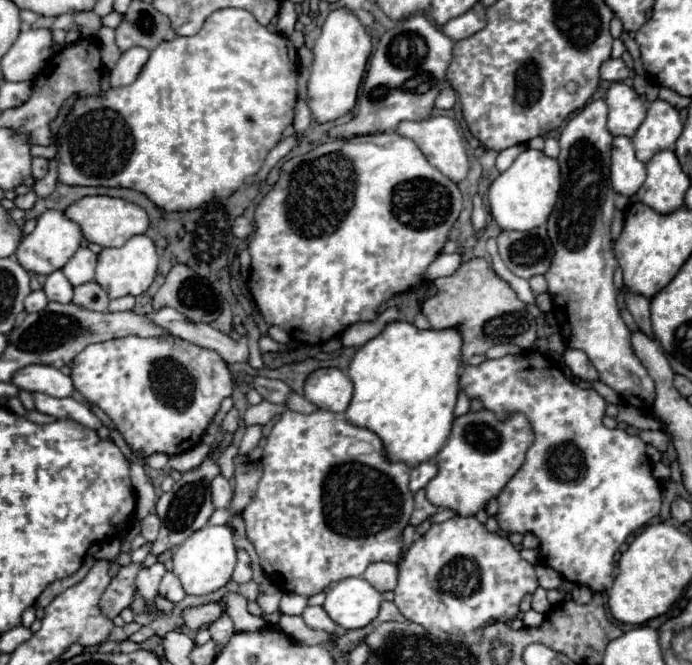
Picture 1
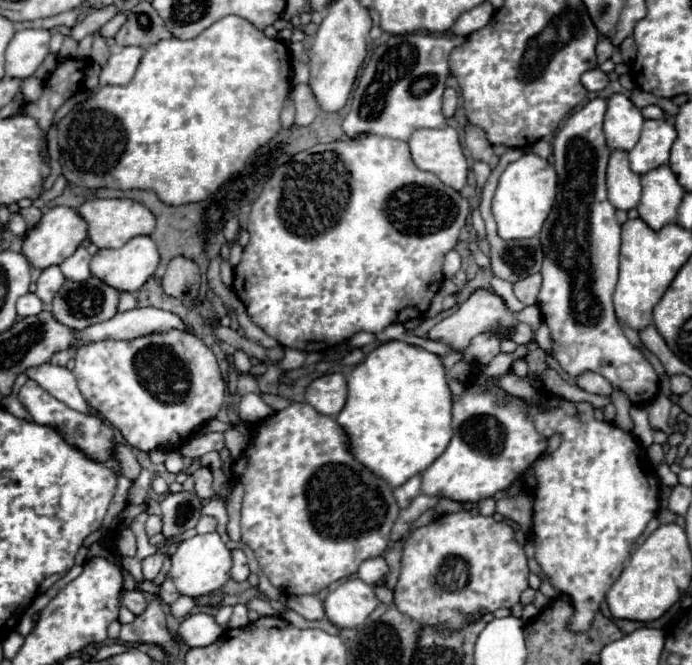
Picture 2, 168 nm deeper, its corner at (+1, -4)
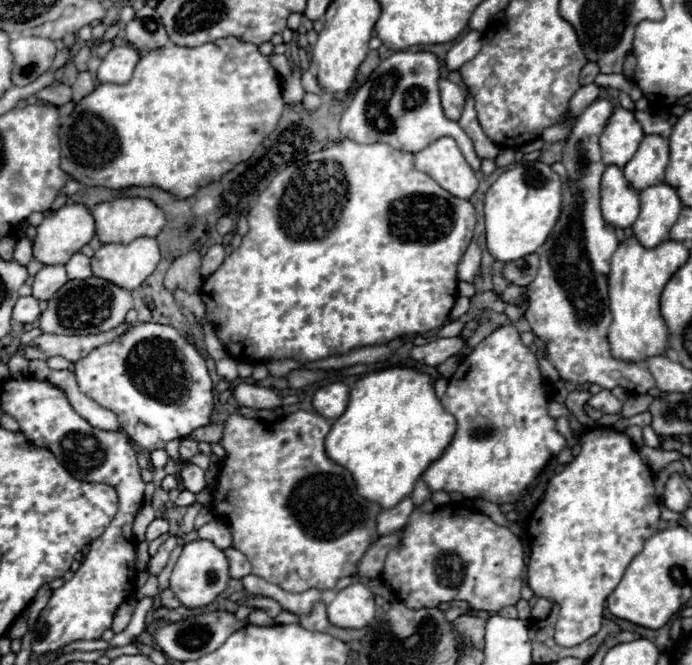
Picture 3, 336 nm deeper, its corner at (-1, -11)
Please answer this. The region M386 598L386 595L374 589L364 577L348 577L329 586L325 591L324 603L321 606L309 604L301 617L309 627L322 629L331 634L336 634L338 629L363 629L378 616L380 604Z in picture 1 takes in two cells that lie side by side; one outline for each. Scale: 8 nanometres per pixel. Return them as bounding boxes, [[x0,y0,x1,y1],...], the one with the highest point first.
[[321,577,386,630],[301,605,339,634]]

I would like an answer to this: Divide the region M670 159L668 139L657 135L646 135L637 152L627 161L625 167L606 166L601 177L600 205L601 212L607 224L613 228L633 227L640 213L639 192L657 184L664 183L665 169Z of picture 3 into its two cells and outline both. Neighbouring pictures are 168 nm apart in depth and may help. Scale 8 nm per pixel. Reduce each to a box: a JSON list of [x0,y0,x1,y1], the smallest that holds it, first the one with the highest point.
[[623,135,670,192],[600,166,640,228]]

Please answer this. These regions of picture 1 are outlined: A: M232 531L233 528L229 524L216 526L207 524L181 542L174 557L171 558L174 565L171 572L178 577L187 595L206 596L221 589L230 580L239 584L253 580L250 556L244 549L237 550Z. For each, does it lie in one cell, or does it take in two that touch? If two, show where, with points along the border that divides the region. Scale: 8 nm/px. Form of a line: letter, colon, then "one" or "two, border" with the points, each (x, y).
A: two, border (237, 550), (235, 565), (231, 579)

